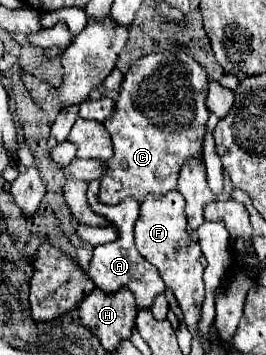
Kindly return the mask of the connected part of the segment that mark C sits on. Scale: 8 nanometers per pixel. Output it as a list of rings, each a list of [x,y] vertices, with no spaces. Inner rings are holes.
[[[185,53],[145,55],[135,61],[135,69],[129,67],[121,83],[119,99],[115,101],[115,113],[103,123],[113,141],[113,157],[103,161],[107,173],[99,181],[99,203],[117,205],[127,197],[143,203],[147,195],[165,195],[167,191],[177,189],[177,177],[183,163],[191,157],[203,157],[203,139],[209,119],[209,111],[205,107],[207,85],[209,79],[205,69]]]

